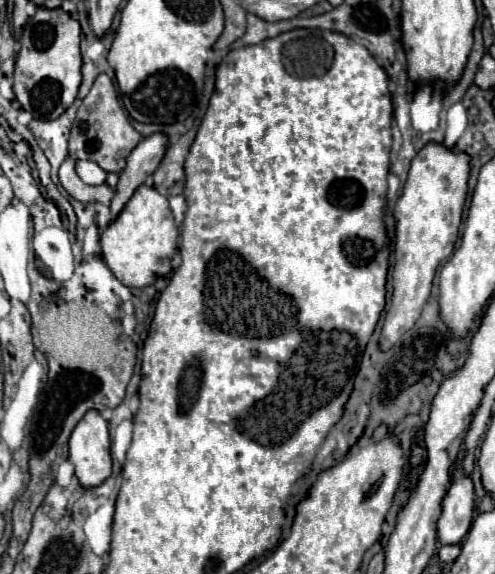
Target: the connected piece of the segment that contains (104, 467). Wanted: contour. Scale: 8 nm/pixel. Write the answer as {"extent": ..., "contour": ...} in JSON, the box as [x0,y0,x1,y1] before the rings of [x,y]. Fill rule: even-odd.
{"extent":[70,410,112,486],"contour":[[[88,410],[70,436],[70,460],[82,486],[102,484],[112,472],[108,422],[98,410]]]}

